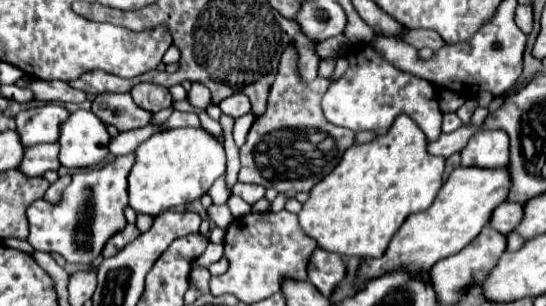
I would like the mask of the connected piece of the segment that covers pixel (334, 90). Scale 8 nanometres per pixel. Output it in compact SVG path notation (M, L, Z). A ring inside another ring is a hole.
M351 45L347 51L349 69L343 77L331 83L323 97L323 113L327 121L339 127L347 127L355 133L373 129L377 135L383 135L397 115L407 113L429 137L435 141L441 135L441 109L437 105L437 93L429 81L415 75L403 73L375 53L369 45Z

